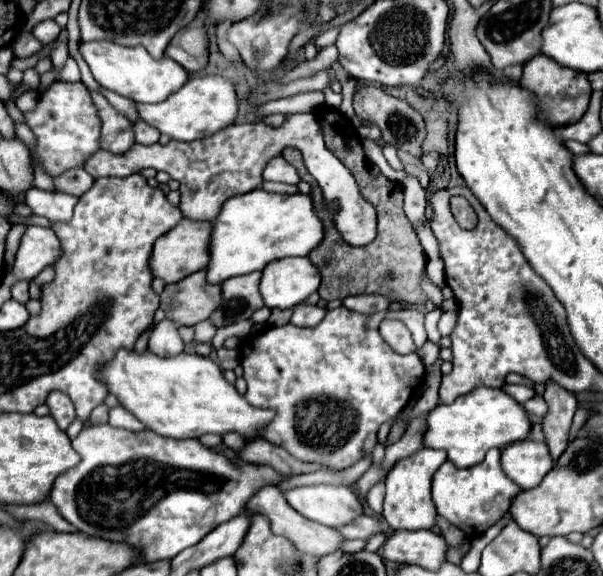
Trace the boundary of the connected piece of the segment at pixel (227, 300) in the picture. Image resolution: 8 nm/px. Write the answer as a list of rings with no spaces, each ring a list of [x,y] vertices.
[[[254,272],[222,282],[222,310],[216,310],[210,318],[216,328],[238,320],[248,320],[258,308],[264,306],[262,294],[258,290],[260,276],[262,272]]]

